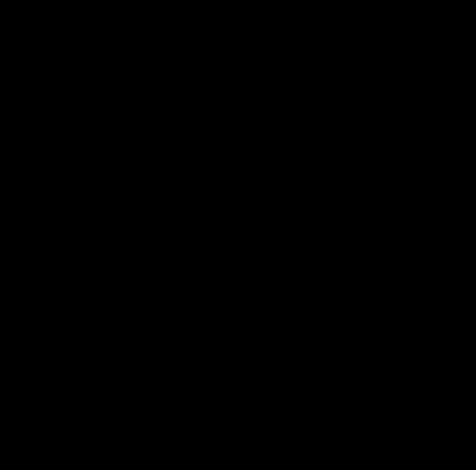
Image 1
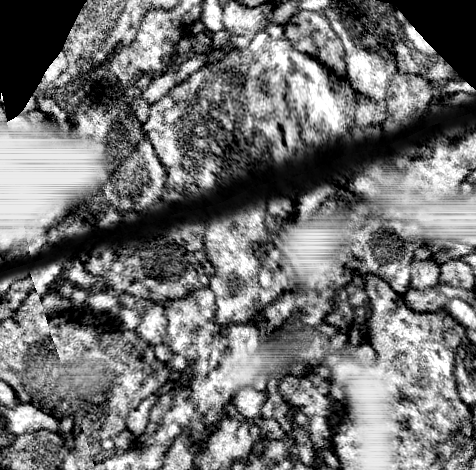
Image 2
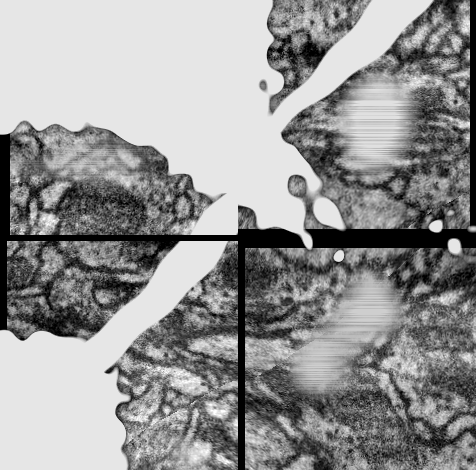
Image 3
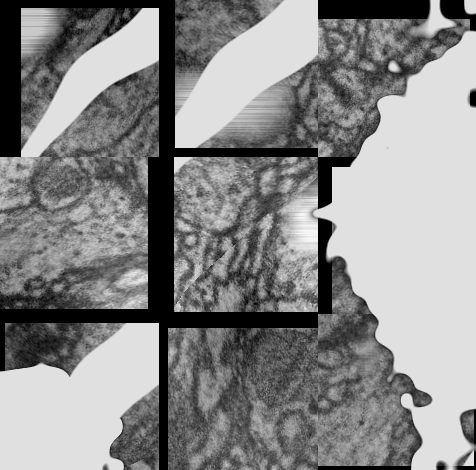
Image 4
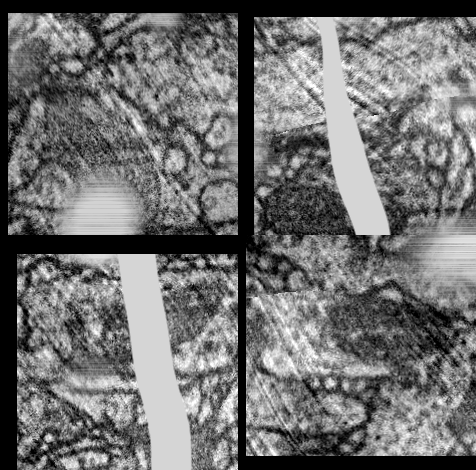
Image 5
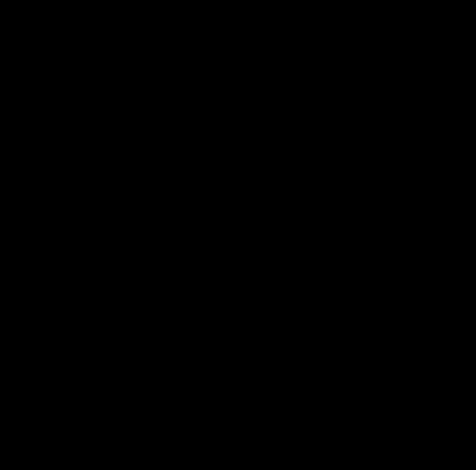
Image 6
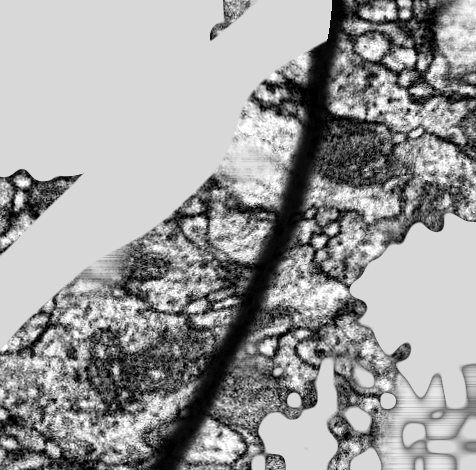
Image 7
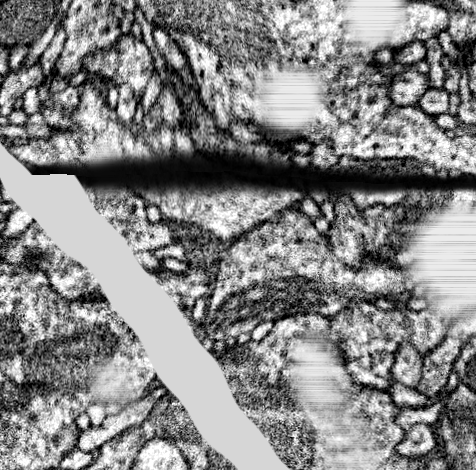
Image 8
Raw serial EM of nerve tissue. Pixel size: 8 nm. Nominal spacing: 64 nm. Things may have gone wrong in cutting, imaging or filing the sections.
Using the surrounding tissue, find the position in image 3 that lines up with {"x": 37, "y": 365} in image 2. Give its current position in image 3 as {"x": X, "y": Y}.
{"x": 88, "y": 227}

